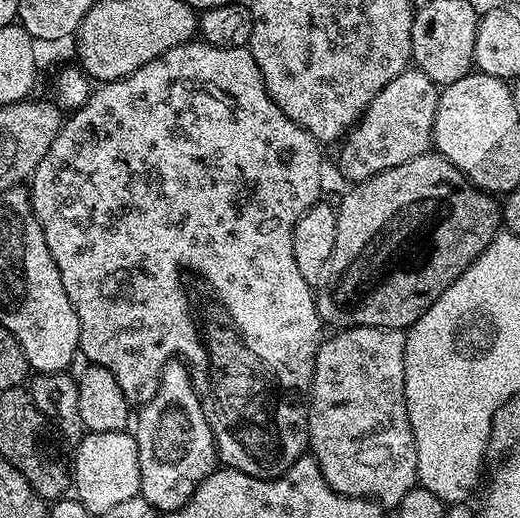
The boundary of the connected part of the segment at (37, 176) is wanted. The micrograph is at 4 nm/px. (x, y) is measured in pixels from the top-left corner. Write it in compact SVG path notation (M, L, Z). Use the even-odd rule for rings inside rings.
M194 40L184 42L181 46L163 52L163 56L155 56L155 60L151 60L151 64L143 64L143 68L139 68L131 76L120 78L114 82L100 83L90 93L89 99L62 121L61 130L55 136L51 148L47 148L47 156L43 156L43 160L39 160L39 164L33 169L32 179L27 186L33 211L43 228L43 236L47 240L47 248L59 268L59 276L63 280L63 288L67 288L67 296L75 308L75 316L79 316L79 328L81 329L79 348L86 354L87 360L94 366L107 368L107 372L111 372L115 376L115 380L119 380L119 388L123 388L123 396L128 402L144 404L151 400L151 396L155 396L155 392L159 388L162 368L168 362L172 362L176 358L180 359L188 366L193 386L197 389L197 395L201 397L203 416L207 416L207 424L213 433L214 442L217 443L218 459L228 469L238 470L247 476L255 476L256 478L278 478L279 475L286 474L303 457L309 446L309 400L313 389L315 360L323 341L323 333L321 334L323 323L317 311L314 287L307 280L303 280L303 272L299 272L299 264L295 264L293 229L299 220L299 216L303 216L303 212L307 212L307 208L311 208L316 202L322 201L320 149L322 150L322 147L317 139L313 137L313 133L304 130L299 124L295 124L295 120L291 120L273 103L273 97L267 92L265 81L259 72L259 64L255 64L255 56L251 56L248 45L210 46L204 40Z

